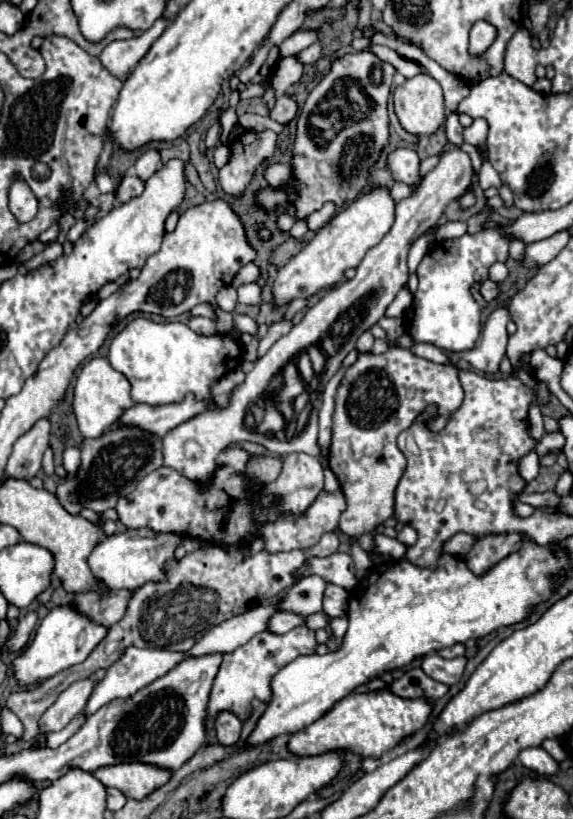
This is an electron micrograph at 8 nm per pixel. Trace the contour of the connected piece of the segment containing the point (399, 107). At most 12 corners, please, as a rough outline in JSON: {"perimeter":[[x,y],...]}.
{"perimeter":[[428,74],[394,90],[406,132],[436,134],[446,118],[440,84]]}

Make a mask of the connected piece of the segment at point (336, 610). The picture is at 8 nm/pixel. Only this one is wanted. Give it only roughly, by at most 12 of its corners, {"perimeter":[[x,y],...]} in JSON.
{"perimeter":[[328,584],[324,612],[330,618],[346,616],[348,592]]}

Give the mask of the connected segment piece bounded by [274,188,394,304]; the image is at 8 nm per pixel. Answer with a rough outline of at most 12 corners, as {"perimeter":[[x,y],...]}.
{"perimeter":[[394,200],[348,202],[280,268],[274,300],[308,298],[344,278],[384,238]]}

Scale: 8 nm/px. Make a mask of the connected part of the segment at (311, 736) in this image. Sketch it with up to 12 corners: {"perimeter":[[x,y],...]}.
{"perimeter":[[388,690],[348,694],[288,750],[382,756],[432,706]]}

